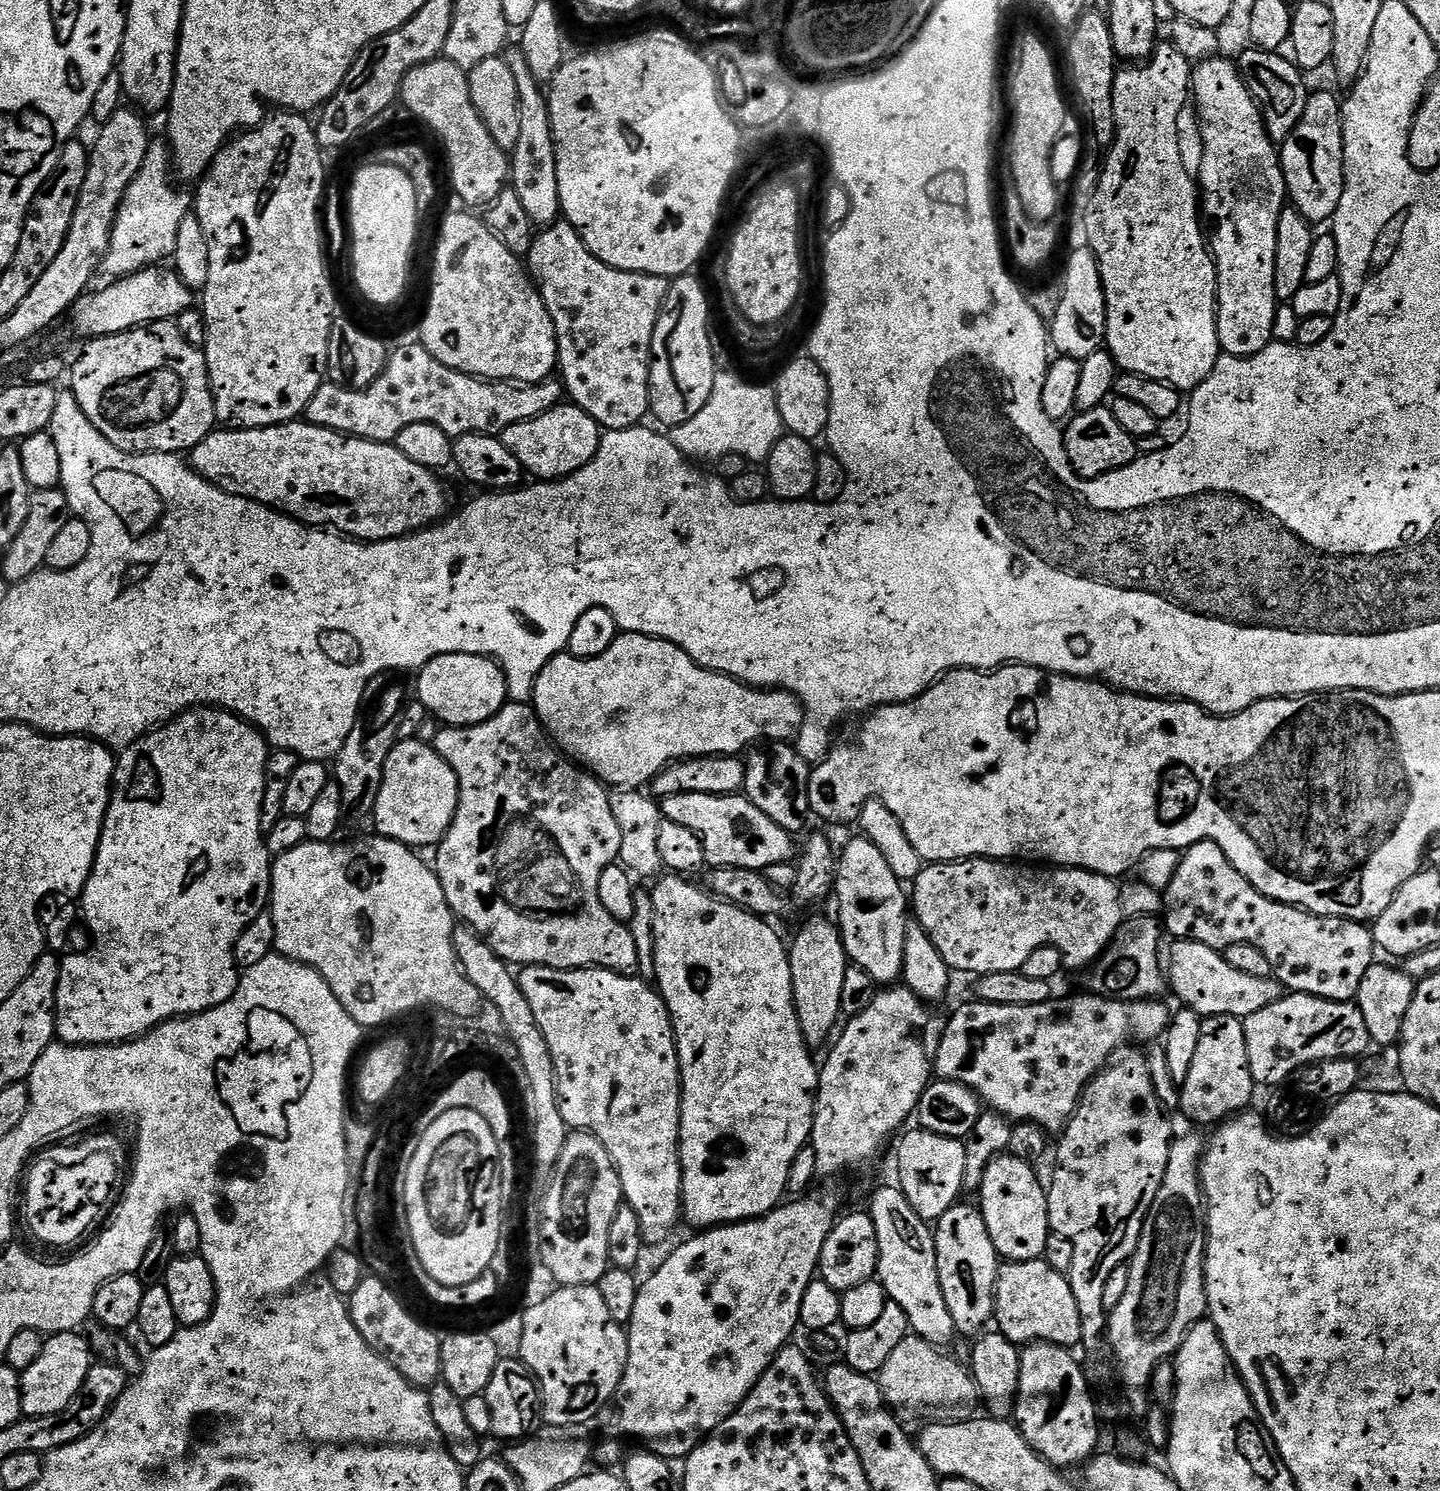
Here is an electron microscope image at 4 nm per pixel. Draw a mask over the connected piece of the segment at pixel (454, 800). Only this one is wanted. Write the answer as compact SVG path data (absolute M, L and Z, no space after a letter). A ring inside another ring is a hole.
M420 738L400 740L386 758L382 790L378 790L374 809L375 831L413 850L431 849L439 845L454 822L459 797L460 779L431 743L423 744Z

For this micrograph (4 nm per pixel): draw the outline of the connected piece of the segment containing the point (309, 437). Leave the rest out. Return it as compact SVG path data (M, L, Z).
M289 422L286 424L275 424L269 428L237 428L235 430L214 430L198 446L191 449L190 463L192 469L209 480L211 484L217 484L224 492L229 492L235 496L245 496L247 500L257 500L259 504L266 504L273 509L279 510L294 520L300 521L305 526L322 528L325 530L335 530L349 538L355 538L361 542L375 542L377 540L397 540L399 536L411 536L414 532L430 528L434 524L439 524L449 515L448 492L444 489L444 484L439 480L437 473L431 468L418 466L418 462L410 462L402 450L398 450L395 443L389 442L379 444L373 440L361 440L359 438L349 438L342 432L335 432L322 426L314 426L307 422Z

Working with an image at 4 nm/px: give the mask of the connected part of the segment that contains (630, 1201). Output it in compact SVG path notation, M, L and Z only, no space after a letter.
M528 966L519 973L518 983L526 1002L530 1002L530 1010L534 1010L534 1018L549 1044L550 1054L555 1068L556 1090L558 1093L561 1116L567 1127L572 1130L587 1130L599 1138L602 1146L612 1159L611 1167L620 1175L620 1185L624 1191L623 1199L627 1207L638 1214L640 1229L644 1235L645 1245L664 1244L672 1236L676 1223L682 1220L684 1203L684 1171L680 1165L680 1058L676 1053L676 1031L672 1028L672 1016L663 996L651 983L643 984L632 974L612 972L609 968L541 968Z

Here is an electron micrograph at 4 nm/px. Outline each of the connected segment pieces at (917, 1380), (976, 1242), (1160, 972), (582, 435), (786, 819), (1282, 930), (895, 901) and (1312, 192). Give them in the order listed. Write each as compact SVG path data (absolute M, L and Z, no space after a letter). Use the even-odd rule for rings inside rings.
M910 1334L902 1342L898 1342L894 1354L886 1358L886 1366L878 1374L878 1383L880 1393L884 1395L884 1402L889 1408L899 1410L899 1408L909 1408L912 1412L937 1412L937 1417L947 1418L952 1422L967 1420L973 1415L972 1412L978 1408L980 1400L980 1391L976 1389L976 1383L972 1377L971 1371L964 1368L952 1356L947 1356L943 1347L926 1342L920 1336Z
M964 1203L953 1204L950 1210L946 1210L946 1214L942 1214L939 1220L935 1221L936 1261L942 1294L946 1298L950 1318L954 1318L957 1333L961 1337L975 1338L993 1323L996 1315L996 1278L1000 1274L1002 1264L996 1255L996 1247L990 1238L990 1230L986 1230L984 1215L975 1203Z
M1130 916L1120 925L1120 929L1116 931L1114 938L1094 965L1097 978L1104 984L1112 984L1113 997L1123 997L1126 1000L1151 1000L1165 995L1163 992L1166 992L1166 968L1162 963L1162 952L1160 956L1160 932L1162 936L1162 924L1156 916Z
M564 402L543 412L541 416L512 424L499 437L506 450L510 450L514 458L518 458L525 473L543 482L560 480L563 476L580 472L582 466L590 463L600 448L601 435L600 425L594 422L594 418L590 418L590 414L586 414L586 410L577 408L571 402Z
M780 742L769 748L772 748L769 752L752 750L747 753L744 760L746 778L743 795L747 796L751 804L758 806L758 810L762 810L766 818L778 822L782 830L793 834L803 833L804 819L810 816L809 761L803 760L800 753L788 742Z
M1203 840L1192 845L1180 857L1173 880L1162 896L1162 924L1172 938L1193 940L1206 946L1223 950L1235 944L1258 946L1270 961L1275 979L1289 993L1304 992L1323 1000L1355 1001L1362 977L1374 963L1372 952L1377 951L1371 927L1358 920L1343 920L1341 916L1315 916L1294 904L1272 900L1257 890L1226 858L1224 851L1213 840Z
M863 834L857 835L838 856L836 865L834 899L840 903L840 939L844 942L844 953L855 967L866 970L877 985L888 986L901 979L904 970L904 947L910 923L910 900L902 881L890 870L882 850Z
M1313 91L1306 102L1306 110L1298 122L1298 126L1279 145L1280 165L1284 171L1284 181L1288 187L1288 200L1308 219L1308 223L1319 226L1320 223L1331 221L1332 215L1342 202L1344 189L1344 114L1341 101L1336 101L1332 92Z

